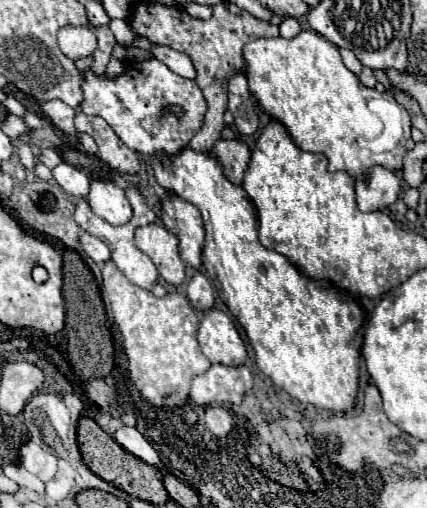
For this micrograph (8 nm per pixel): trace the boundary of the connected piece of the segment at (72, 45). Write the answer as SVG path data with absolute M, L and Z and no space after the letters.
M66 26L58 32L58 46L70 60L80 60L96 50L96 36L90 28Z

